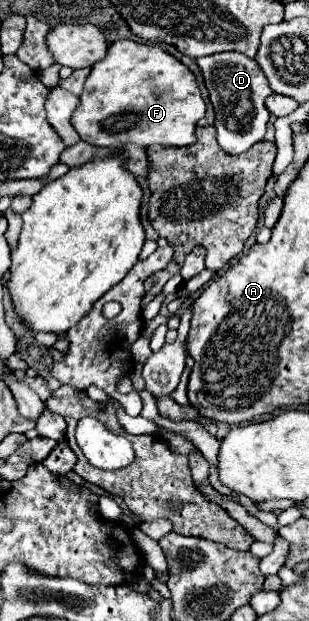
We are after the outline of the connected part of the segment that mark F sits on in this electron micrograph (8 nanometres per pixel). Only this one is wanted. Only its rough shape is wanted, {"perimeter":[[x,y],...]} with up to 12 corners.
{"perimeter":[[115,40],[71,124],[91,146],[195,142],[187,66]]}

